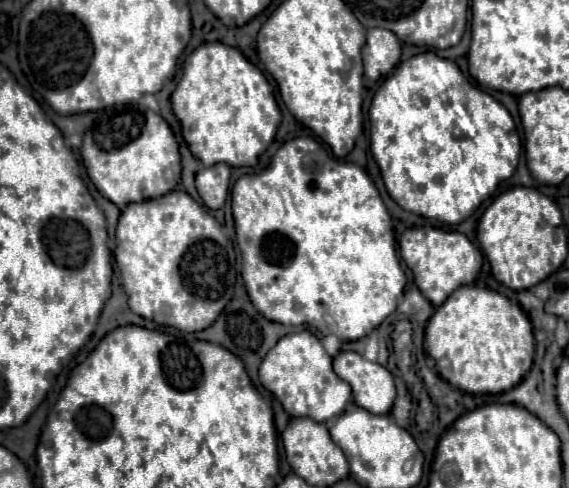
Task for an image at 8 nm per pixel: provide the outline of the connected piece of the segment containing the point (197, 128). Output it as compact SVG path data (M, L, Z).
M220 41L204 43L194 49L184 59L182 71L184 75L174 89L170 103L192 155L206 167L214 163L226 163L230 167L254 165L274 139L282 119L274 89L264 73L238 49Z

